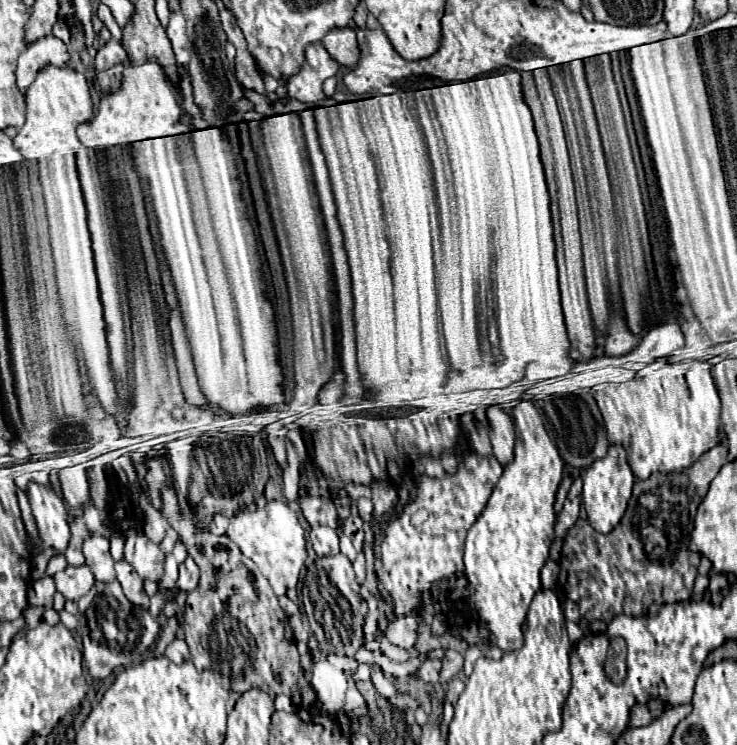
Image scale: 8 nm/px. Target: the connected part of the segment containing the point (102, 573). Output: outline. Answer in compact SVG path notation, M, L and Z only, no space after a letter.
M89 537L83 543L83 553L85 553L85 561L97 581L103 581L103 583L115 581L115 569L113 569L115 561L109 553L109 539Z

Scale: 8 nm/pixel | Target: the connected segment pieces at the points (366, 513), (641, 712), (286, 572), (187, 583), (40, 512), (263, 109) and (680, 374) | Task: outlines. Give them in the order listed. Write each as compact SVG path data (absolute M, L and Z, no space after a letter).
M359 497L357 499L357 509L359 509L361 519L369 523L371 521L371 515L373 515L373 503L369 499L365 499L365 497Z
M635 703L633 707L631 707L631 725L633 727L643 727L643 725L649 725L651 723L651 713L649 713L649 709L645 707L645 705L641 705L641 703Z
M269 501L257 511L243 511L231 517L227 537L249 557L259 571L269 579L275 595L285 595L289 587L295 587L299 573L305 567L307 559L307 541L305 531L297 521L297 515L281 501Z
M187 557L187 559L185 559L183 567L185 567L185 571L179 571L179 579L177 579L175 587L177 587L179 591L189 593L189 591L193 591L193 589L197 587L199 571L197 571L197 565L193 563L193 559L191 559L191 557Z
M29 485L29 503L37 521L39 537L45 547L53 547L63 553L69 545L69 513L65 501L45 485Z
M245 89L245 95L255 103L255 111L257 111L259 115L263 115L263 117L271 117L271 115L273 115L271 103L269 103L263 95L259 95L259 93L255 93L255 91L247 91L247 89Z
M655 361L641 367L627 383L603 383L591 389L601 409L609 441L625 447L637 479L647 479L653 471L671 473L691 467L717 443L721 401L709 369L711 365L705 361Z

